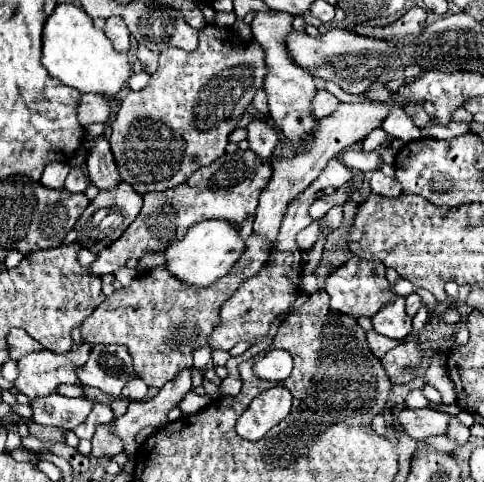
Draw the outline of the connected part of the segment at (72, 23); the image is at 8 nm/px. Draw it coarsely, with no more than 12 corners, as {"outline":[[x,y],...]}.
{"outline":[[57,4],[43,26],[53,78],[113,96],[131,76],[91,16]]}

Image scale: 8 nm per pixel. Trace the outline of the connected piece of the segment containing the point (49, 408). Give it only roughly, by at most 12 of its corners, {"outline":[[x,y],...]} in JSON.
{"outline":[[51,394],[31,400],[33,420],[73,430],[95,400]]}

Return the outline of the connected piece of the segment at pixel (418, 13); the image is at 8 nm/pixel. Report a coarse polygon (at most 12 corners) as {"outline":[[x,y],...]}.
{"outline":[[413,6],[387,28],[363,28],[353,32],[381,40],[419,34],[427,12]]}

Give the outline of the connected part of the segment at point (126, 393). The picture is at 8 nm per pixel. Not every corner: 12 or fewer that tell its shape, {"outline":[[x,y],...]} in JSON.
{"outline":[[131,378],[121,396],[139,402],[147,398],[147,384]]}

